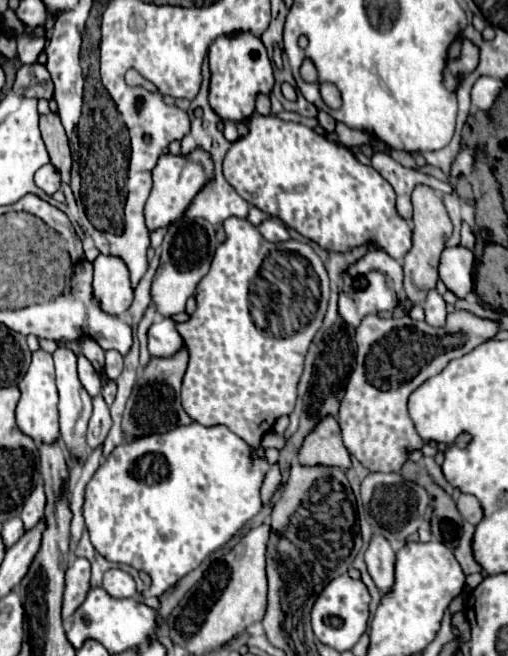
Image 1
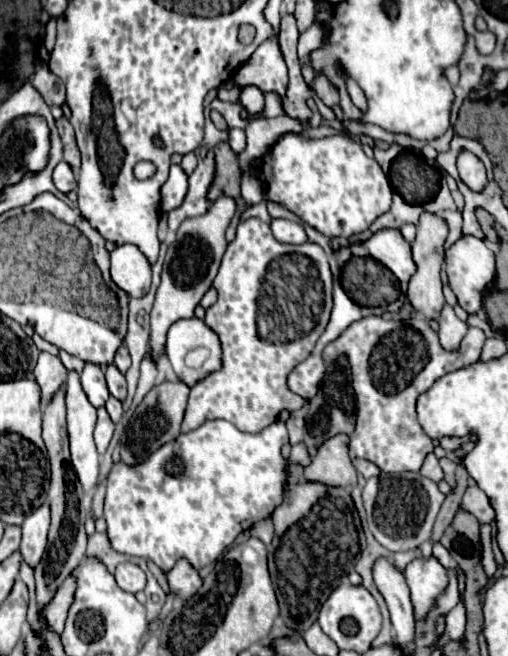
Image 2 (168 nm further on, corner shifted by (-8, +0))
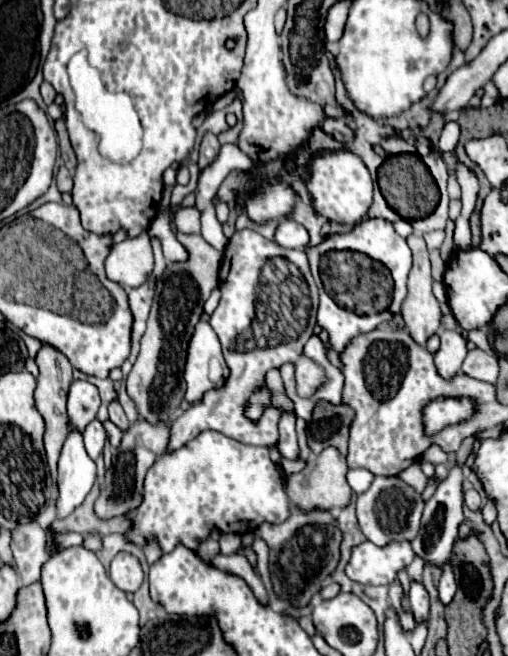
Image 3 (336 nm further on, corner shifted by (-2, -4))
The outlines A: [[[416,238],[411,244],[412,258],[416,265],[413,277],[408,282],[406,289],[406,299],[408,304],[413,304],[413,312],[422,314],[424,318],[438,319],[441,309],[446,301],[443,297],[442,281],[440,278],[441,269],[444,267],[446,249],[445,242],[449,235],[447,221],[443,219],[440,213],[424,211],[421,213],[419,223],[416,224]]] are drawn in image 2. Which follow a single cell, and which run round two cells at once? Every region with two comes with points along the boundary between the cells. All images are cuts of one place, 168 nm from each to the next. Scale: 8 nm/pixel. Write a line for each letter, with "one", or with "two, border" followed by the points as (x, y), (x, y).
A: one

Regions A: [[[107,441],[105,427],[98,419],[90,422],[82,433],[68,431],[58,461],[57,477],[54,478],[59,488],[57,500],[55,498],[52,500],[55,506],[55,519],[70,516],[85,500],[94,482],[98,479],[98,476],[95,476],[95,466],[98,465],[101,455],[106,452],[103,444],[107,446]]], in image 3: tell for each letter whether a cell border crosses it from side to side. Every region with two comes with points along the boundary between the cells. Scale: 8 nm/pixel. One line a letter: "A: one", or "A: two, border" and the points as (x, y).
A: two, border (82, 433), (86, 453), (97, 462)

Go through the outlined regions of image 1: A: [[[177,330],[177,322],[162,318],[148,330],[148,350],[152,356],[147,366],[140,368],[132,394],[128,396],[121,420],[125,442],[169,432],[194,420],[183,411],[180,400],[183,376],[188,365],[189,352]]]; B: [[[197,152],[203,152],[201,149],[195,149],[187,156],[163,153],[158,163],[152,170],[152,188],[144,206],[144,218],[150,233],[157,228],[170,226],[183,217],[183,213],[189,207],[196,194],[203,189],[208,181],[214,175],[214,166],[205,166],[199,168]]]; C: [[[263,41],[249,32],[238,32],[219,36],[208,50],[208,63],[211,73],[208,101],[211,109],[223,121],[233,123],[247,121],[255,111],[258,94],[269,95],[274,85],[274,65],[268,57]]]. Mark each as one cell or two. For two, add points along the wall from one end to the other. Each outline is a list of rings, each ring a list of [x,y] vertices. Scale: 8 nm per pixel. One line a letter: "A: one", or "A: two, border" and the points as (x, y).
A: two, border (184, 348), (167, 357), (152, 357)
B: one
C: one

